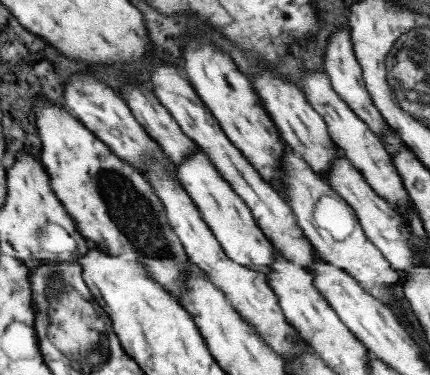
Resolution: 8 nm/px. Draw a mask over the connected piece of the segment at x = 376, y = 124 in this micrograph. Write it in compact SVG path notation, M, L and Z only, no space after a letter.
M345 26L342 30L332 32L330 39L326 39L326 43L328 44L326 44L322 65L323 71L328 76L331 88L334 90L334 93L346 103L350 111L352 111L360 121L363 121L363 123L367 125L367 128L380 139L380 137L383 137L383 133L390 127L378 113L378 110L374 107L366 91L359 63L354 57L352 44L350 44L348 27Z

